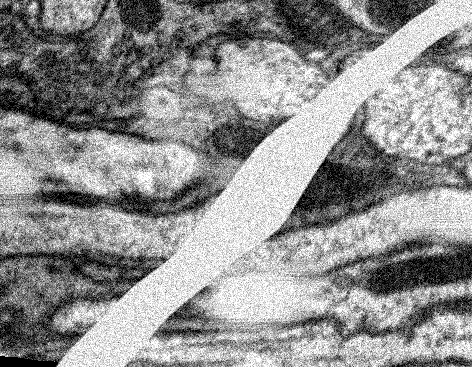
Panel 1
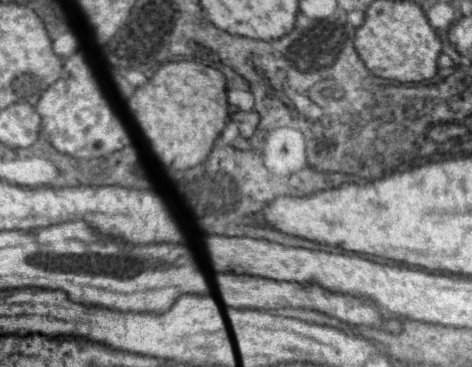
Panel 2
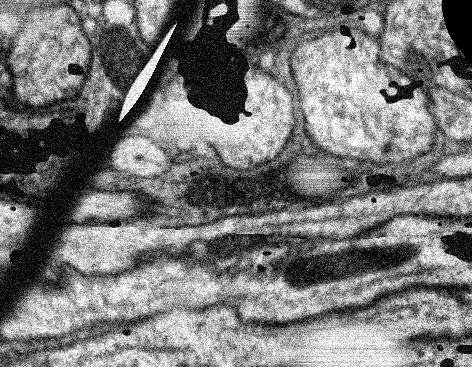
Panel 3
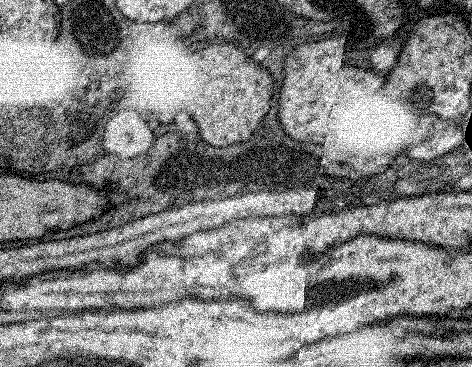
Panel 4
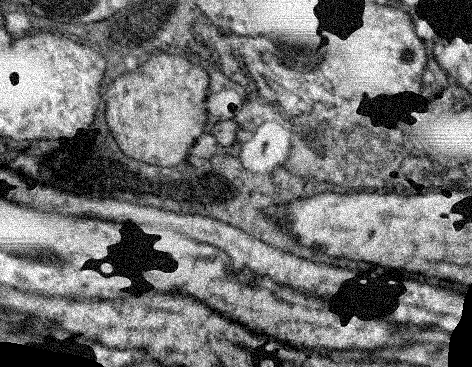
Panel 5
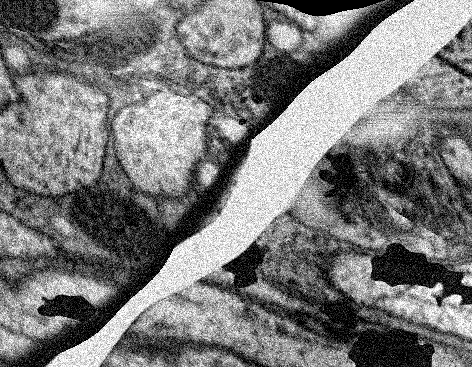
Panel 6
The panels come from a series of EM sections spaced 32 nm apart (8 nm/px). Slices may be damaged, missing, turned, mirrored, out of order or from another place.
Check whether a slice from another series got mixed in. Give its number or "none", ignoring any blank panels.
none

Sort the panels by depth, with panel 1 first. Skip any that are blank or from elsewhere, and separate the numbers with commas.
1, 2, 3, 4, 5, 6

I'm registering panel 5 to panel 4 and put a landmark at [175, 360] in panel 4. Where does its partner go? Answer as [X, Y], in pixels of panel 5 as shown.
[186, 355]

